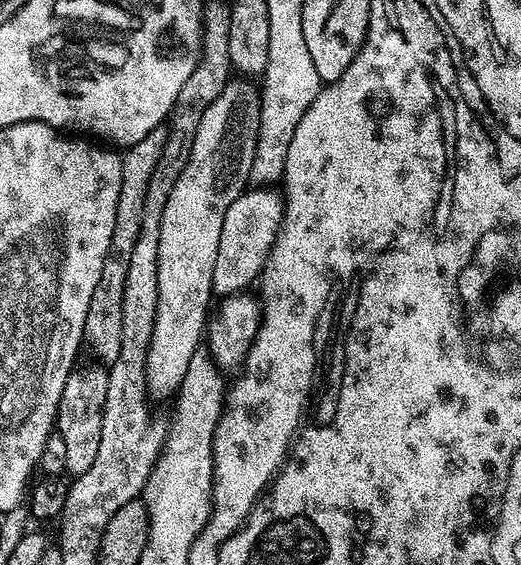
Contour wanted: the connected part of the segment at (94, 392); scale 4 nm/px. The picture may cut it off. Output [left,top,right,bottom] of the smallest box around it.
[55,366,108,477]

